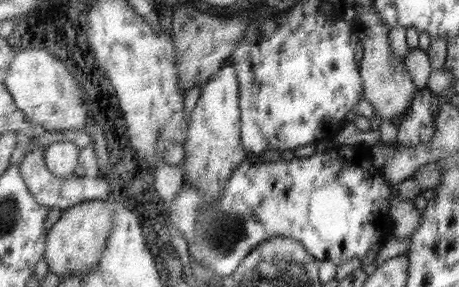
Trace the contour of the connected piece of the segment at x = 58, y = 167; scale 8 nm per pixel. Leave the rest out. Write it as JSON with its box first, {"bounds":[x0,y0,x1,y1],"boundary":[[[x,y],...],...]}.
{"bounds":[46,141,80,178],"boundary":[[[56,141],[46,150],[46,165],[55,175],[63,178],[75,176],[75,168],[80,165],[79,146],[70,141]]]}

